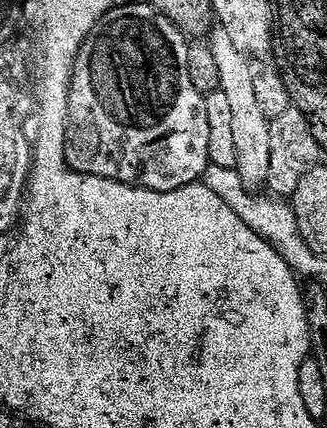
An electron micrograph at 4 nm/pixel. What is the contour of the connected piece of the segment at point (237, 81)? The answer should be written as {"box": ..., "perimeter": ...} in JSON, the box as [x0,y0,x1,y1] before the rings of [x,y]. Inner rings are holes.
{"box":[213,31,271,191],"perimeter":[[[223,31],[214,32],[213,65],[217,68],[217,77],[221,80],[219,91],[227,95],[231,107],[231,131],[235,135],[236,171],[245,185],[253,191],[260,190],[267,182],[267,171],[271,168],[271,131],[270,118],[265,117],[265,109],[257,98],[257,85],[253,82],[253,69],[250,58],[236,49],[229,36]]]}

